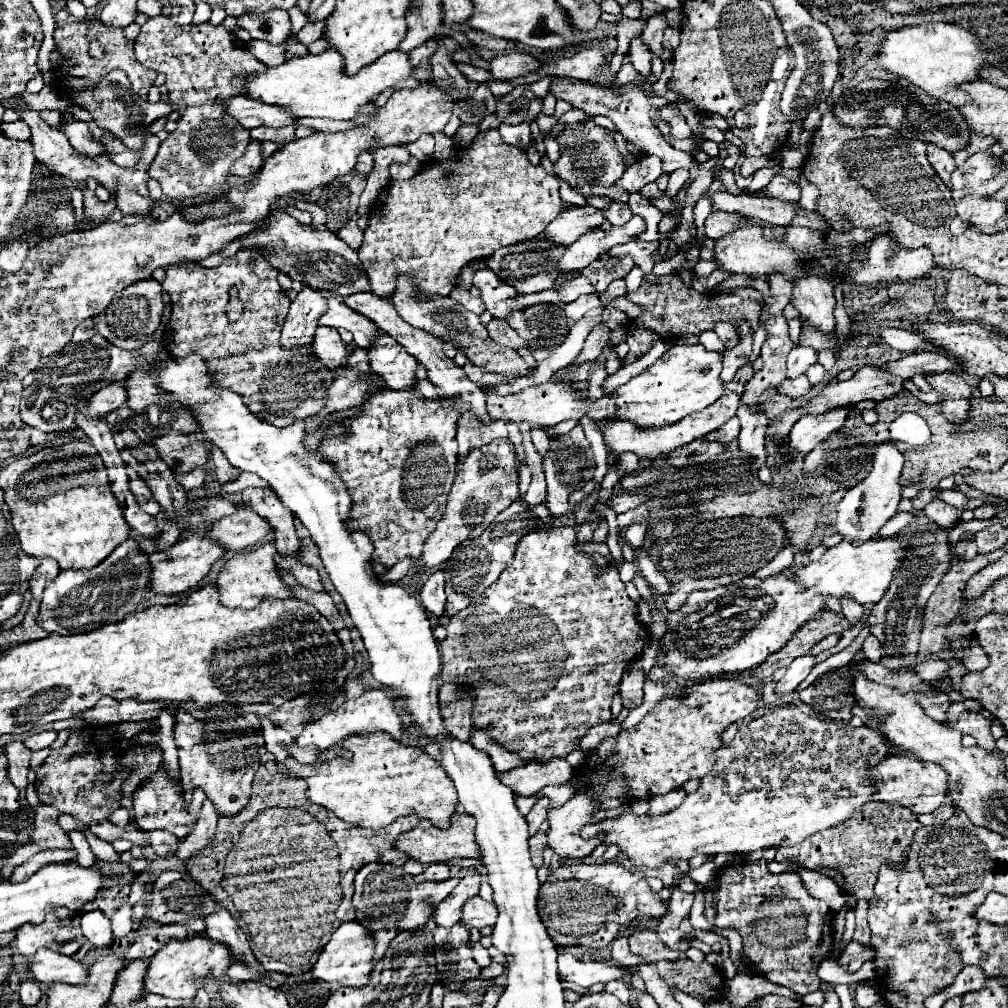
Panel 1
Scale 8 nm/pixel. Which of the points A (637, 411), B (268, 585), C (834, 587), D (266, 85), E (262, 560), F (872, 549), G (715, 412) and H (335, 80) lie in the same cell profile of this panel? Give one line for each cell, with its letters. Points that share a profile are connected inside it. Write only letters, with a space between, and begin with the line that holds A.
A
B E
C F
D H
G

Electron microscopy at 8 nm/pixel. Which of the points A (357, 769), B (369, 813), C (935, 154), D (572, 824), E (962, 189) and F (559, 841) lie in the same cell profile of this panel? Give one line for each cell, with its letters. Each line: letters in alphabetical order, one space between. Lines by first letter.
A B
C
D F
E

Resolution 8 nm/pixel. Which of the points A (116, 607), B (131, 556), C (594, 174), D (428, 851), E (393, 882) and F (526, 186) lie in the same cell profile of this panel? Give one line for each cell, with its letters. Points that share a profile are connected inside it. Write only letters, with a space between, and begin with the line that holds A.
A B
C
D
E
F

